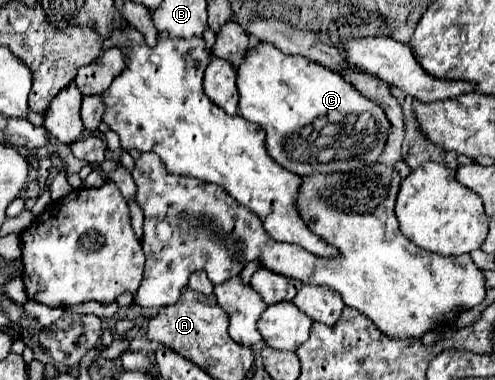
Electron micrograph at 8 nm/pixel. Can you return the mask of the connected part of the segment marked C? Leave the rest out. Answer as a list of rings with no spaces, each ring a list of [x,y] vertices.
[[[259,42],[247,50],[241,66],[237,68],[239,88],[239,116],[247,122],[255,122],[265,130],[267,154],[293,174],[309,172],[347,172],[361,168],[363,164],[375,164],[387,142],[389,120],[385,112],[361,96],[351,84],[341,80],[341,74],[301,56],[283,54],[279,48],[267,42]]]

